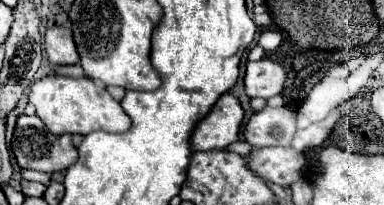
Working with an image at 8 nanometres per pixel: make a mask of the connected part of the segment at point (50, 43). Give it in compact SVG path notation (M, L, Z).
M55 26L45 32L45 52L49 62L55 66L67 66L79 62L73 34L67 26Z

